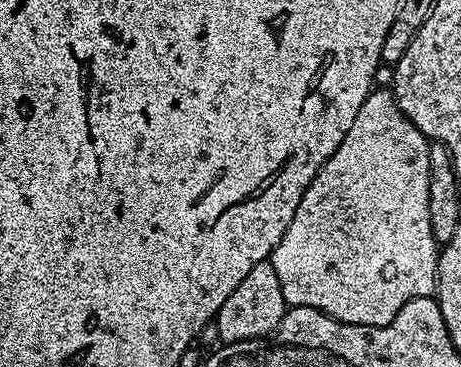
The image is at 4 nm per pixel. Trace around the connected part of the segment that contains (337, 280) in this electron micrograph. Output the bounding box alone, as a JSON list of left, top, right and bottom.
[270,89,439,327]

